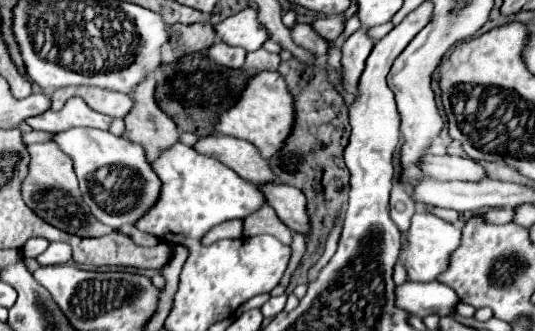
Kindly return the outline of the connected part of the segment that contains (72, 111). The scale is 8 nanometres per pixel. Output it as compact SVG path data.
M74 97L74 99L69 99L58 113L54 113L50 109L50 111L38 115L38 117L26 119L26 123L32 129L52 131L52 133L66 131L66 129L72 129L72 127L96 127L96 129L106 131L110 127L112 119L92 111L82 99Z

